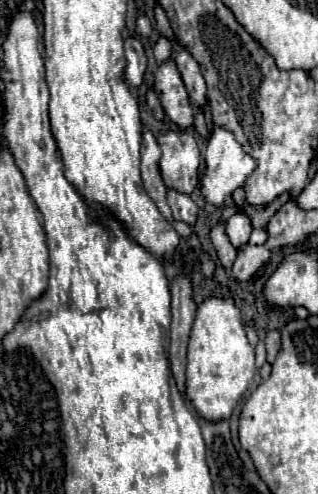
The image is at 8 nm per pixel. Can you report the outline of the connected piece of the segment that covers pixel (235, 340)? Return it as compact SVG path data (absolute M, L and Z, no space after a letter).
M211 297L197 309L185 371L185 395L201 419L229 419L235 405L247 391L255 375L255 353L245 337L245 327L239 317L239 309L231 299Z

